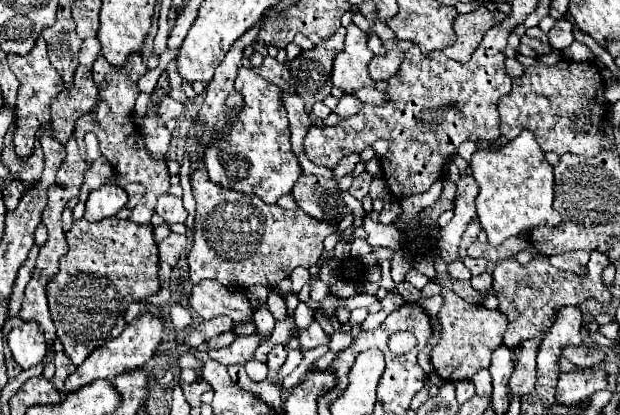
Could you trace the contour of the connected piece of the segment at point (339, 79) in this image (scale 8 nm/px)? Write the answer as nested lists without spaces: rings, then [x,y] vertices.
[[[351,23],[347,27],[345,47],[333,61],[333,85],[339,87],[345,95],[351,95],[361,87],[375,87],[375,81],[371,81],[367,73],[367,65],[373,57],[373,51],[367,47],[367,35]]]

